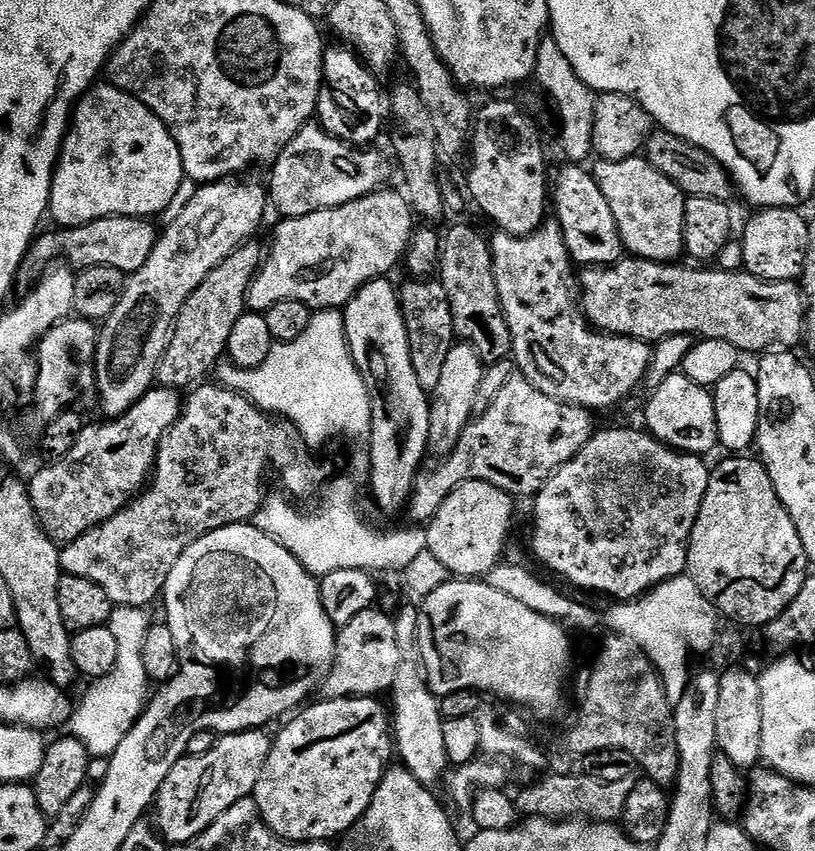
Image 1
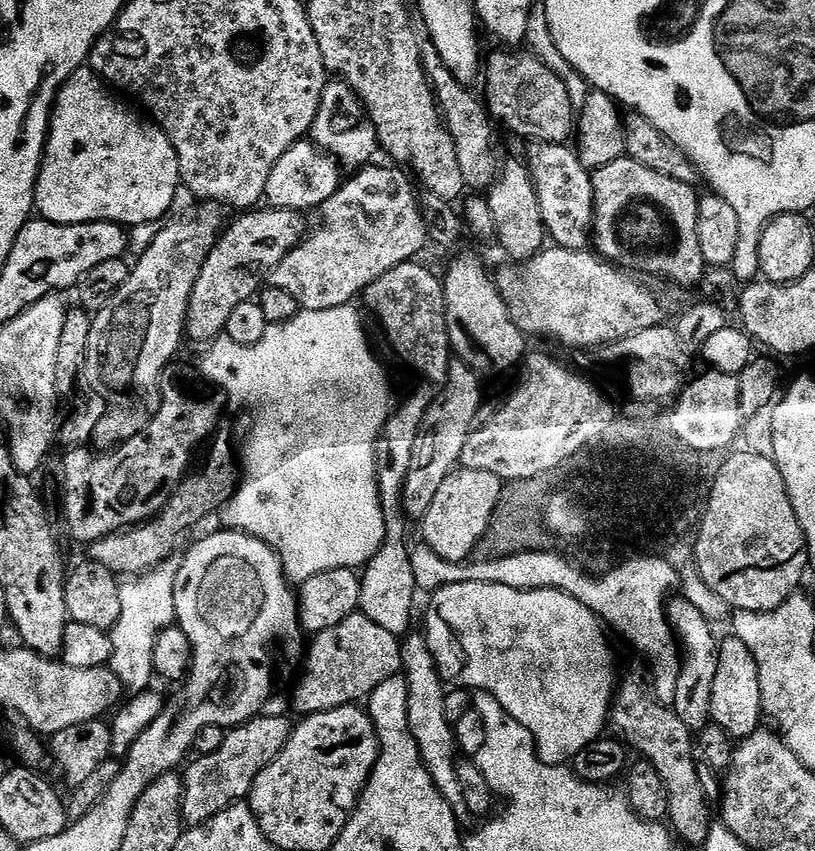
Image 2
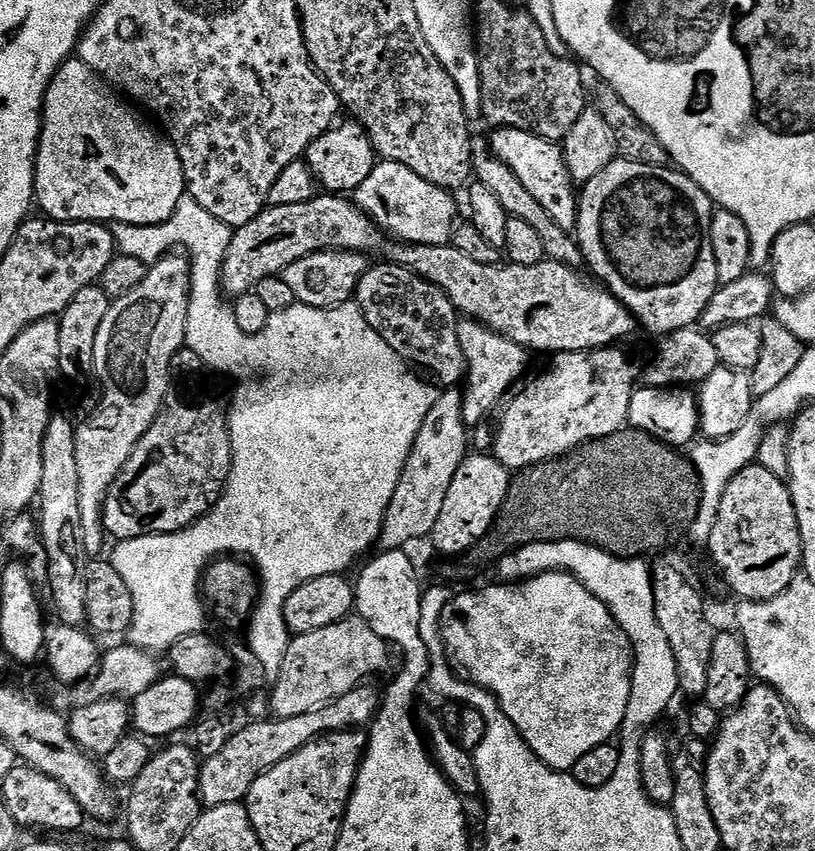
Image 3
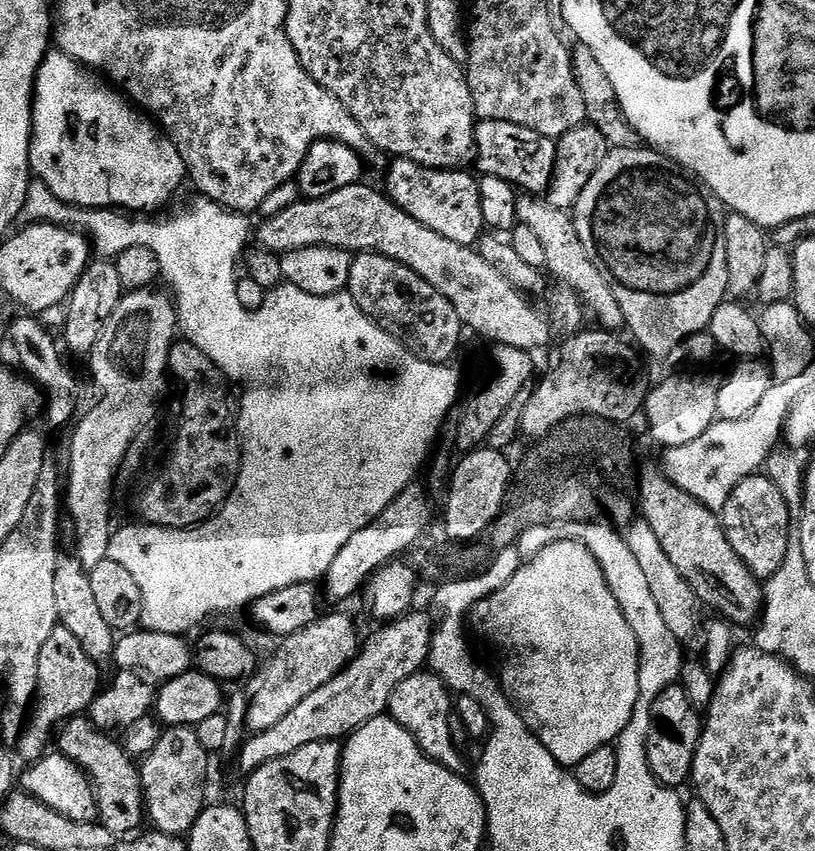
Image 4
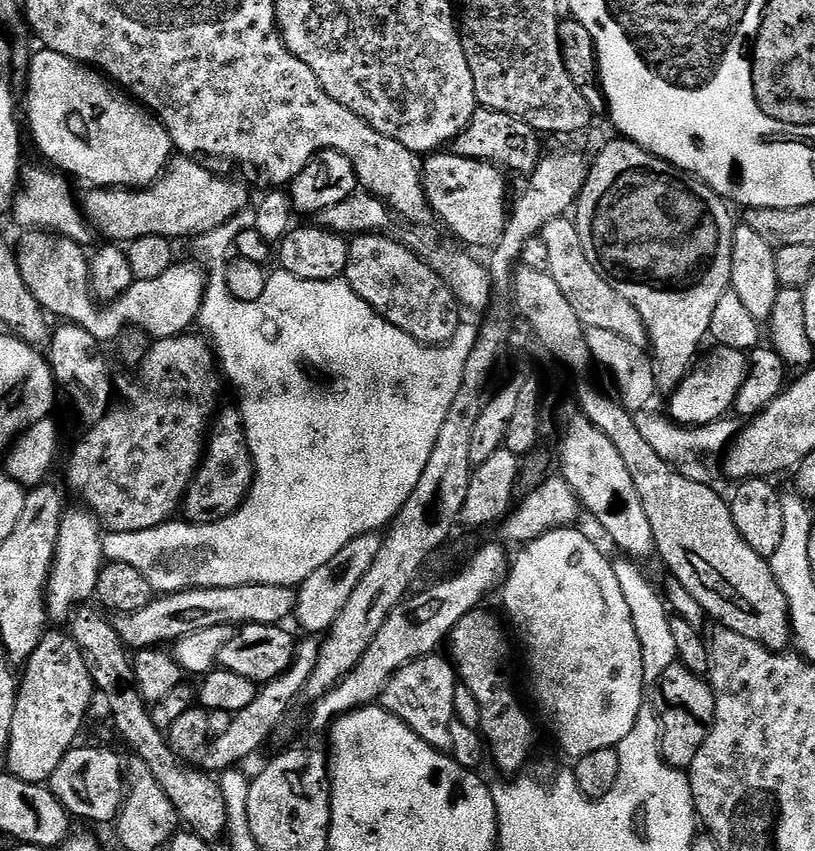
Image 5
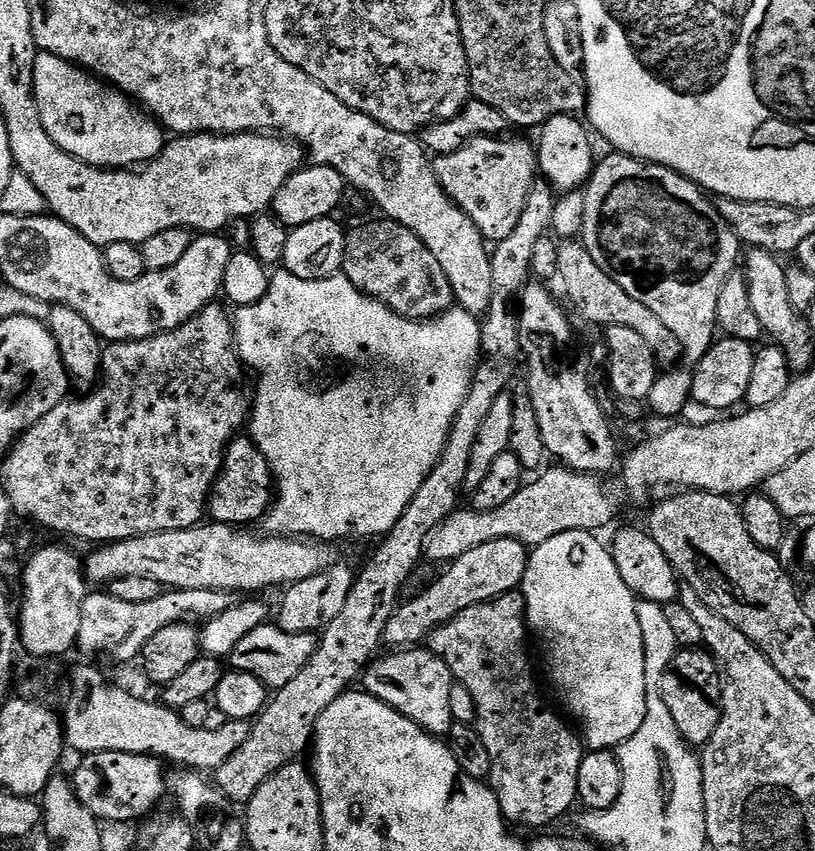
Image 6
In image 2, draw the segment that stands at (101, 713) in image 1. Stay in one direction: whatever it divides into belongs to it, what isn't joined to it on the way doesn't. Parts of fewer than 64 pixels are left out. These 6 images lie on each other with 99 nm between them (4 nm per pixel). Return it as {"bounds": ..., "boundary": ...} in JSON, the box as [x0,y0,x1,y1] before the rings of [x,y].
{"bounds":[110,562,177,693],"boundary":[[[165,562],[159,568],[145,572],[144,575],[129,579],[120,589],[122,614],[110,629],[112,637],[112,659],[110,667],[129,693],[145,691],[154,680],[154,644],[163,628],[173,627],[176,619],[174,590],[176,589],[177,565]]]}

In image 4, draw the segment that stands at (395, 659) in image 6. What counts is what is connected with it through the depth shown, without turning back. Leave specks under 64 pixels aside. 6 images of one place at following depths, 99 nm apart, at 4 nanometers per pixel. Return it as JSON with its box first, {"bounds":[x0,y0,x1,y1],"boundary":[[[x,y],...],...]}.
{"bounds":[387,670,464,773],"boundary":[[[421,670],[410,674],[402,682],[398,682],[398,690],[390,694],[387,715],[398,722],[418,742],[420,749],[426,753],[431,760],[438,762],[451,772],[463,773],[464,756],[461,745],[454,742],[450,734],[450,718],[454,715],[454,696],[448,691],[448,687],[430,670]]]}

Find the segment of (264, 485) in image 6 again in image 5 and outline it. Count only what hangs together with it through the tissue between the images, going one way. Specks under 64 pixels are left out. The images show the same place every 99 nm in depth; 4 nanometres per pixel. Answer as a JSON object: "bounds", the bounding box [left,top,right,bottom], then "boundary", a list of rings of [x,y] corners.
{"bounds":[182,410,256,524],"boundary":[[[232,410],[229,416],[218,420],[207,437],[200,469],[196,471],[196,478],[184,493],[182,501],[183,515],[188,515],[185,517],[194,524],[215,524],[219,517],[238,511],[241,502],[248,497],[252,480],[256,477],[244,433],[244,420],[239,411]]]}

